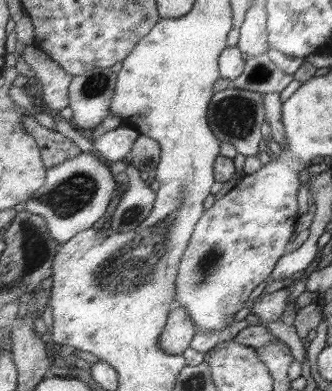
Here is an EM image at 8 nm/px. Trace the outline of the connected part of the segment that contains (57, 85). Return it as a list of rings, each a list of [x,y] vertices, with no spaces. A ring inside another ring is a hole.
[[[36,44],[27,45],[23,58],[44,86],[44,98],[53,112],[70,106],[70,84],[74,75],[62,68],[45,50]]]

